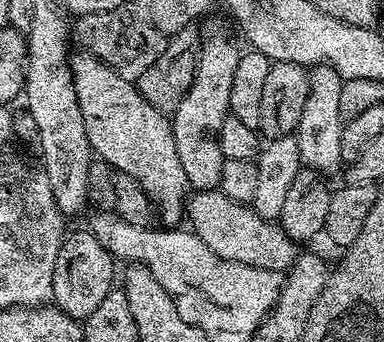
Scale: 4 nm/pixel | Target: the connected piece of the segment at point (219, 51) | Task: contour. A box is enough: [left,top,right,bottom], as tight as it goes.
[171,34,242,191]

